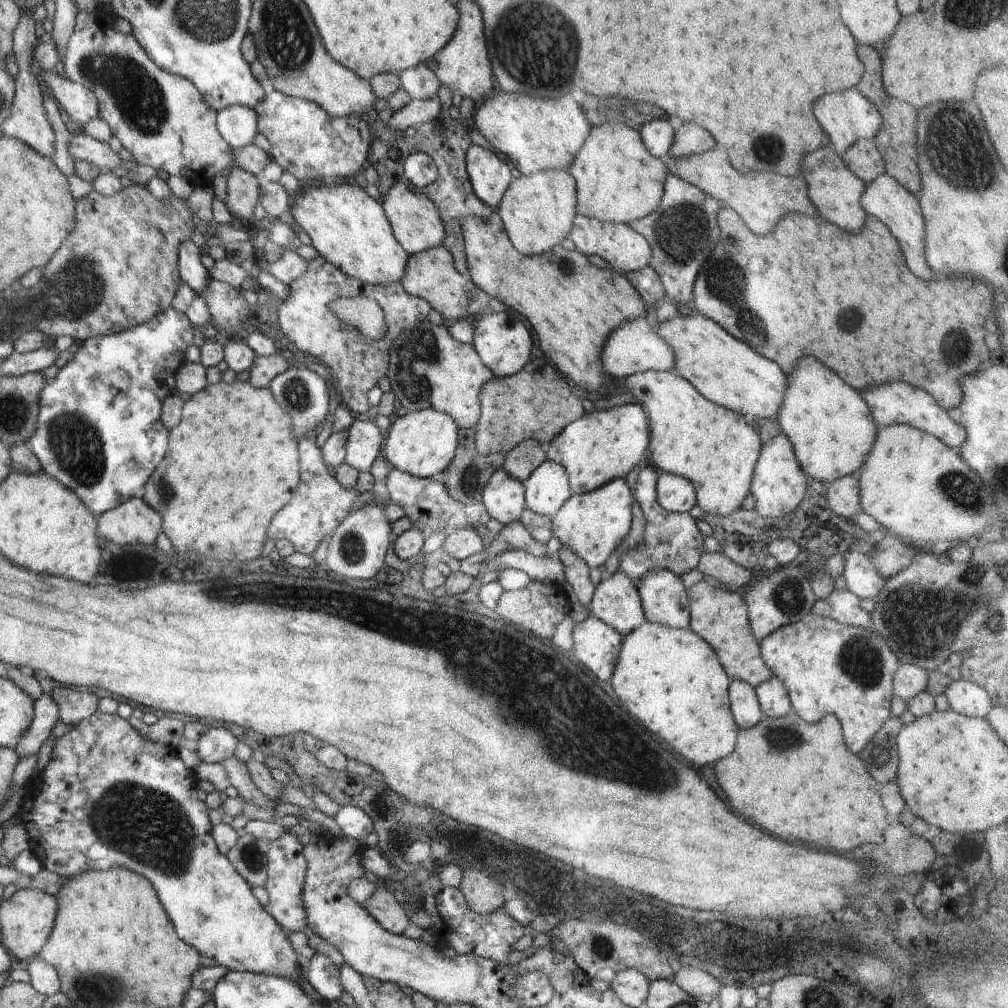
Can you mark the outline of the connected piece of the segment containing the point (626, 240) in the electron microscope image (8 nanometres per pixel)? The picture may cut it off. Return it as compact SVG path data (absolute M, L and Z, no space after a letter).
M576 214L574 218L574 226L570 232L570 240L574 242L576 250L582 254L592 254L592 256L600 256L611 265L614 270L624 273L642 270L649 266L652 256L650 245L646 238L638 234L630 225L622 223L609 223L588 218L588 216L580 216Z

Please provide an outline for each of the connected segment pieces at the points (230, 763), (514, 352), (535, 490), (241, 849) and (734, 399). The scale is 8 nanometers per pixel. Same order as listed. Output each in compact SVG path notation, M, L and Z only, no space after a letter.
M235 756L222 761L222 766L226 769L229 781L234 788L238 789L239 796L246 802L253 804L255 807L266 807L268 804L272 805L272 808L276 808L278 802L264 796L259 788L252 782L250 773L246 768L245 762L240 761Z
M494 312L480 320L473 320L473 324L475 329L472 345L484 366L490 368L496 376L512 376L526 366L532 352L532 336L518 318L510 316L508 312Z
M548 458L532 472L523 485L525 508L551 519L572 495L564 467Z
M243 833L225 856L236 872L252 887L265 886L271 840Z
M678 314L658 324L656 332L668 343L675 354L674 372L685 378L696 390L716 404L740 412L742 416L777 418L786 376L765 356L756 354L748 344L732 338L722 325L704 315Z

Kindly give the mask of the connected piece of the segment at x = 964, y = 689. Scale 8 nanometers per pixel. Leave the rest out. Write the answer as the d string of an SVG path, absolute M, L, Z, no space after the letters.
M970 680L952 681L945 690L945 694L950 710L966 716L986 718L986 714L994 704L993 701L990 702L991 698L987 690Z

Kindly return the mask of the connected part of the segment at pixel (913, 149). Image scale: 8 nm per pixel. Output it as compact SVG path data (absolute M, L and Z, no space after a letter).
M858 44L856 46L858 58L864 64L864 76L858 82L858 92L864 95L878 110L883 120L883 126L878 129L873 143L883 158L885 170L896 182L899 182L905 189L914 194L918 194L921 189L921 176L917 165L917 140L916 131L914 130L916 122L916 108L912 108L910 104L904 104L904 101L888 96L883 87L883 80L880 78L880 70L882 70L882 61L878 52L872 46L866 44Z

